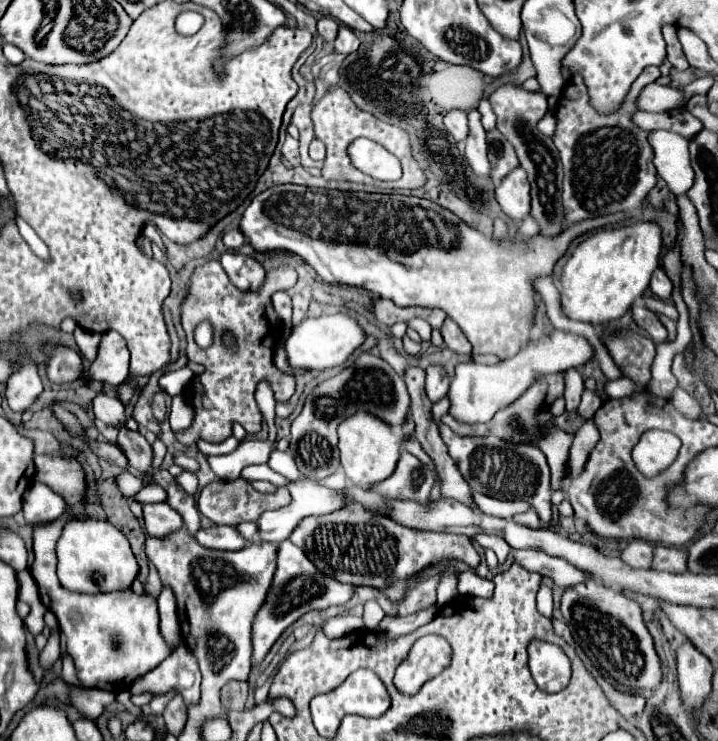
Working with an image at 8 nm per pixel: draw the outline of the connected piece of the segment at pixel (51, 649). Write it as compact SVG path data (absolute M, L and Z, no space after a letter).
M54 629L54 631L50 633L50 637L48 637L46 647L44 647L42 653L40 653L40 663L42 663L42 667L48 669L48 667L58 659L58 655L60 655L60 629Z

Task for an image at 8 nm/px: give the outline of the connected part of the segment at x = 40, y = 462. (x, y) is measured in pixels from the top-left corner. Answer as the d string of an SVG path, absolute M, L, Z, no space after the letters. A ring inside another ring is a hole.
M36 455L34 465L35 480L61 494L68 503L68 509L72 509L72 517L86 517L86 513L82 513L84 503L82 493L86 489L82 465L76 459L50 457L50 455Z

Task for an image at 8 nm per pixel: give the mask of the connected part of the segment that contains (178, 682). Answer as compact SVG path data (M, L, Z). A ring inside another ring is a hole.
M186 645L178 647L168 659L164 659L162 671L150 671L144 677L136 679L132 683L132 687L130 687L130 693L138 695L147 691L155 696L156 691L158 693L166 693L166 691L172 691L172 689L180 691L180 695L184 697L186 705L196 705L200 701L200 669L198 669L196 657L190 655L190 651L188 651Z

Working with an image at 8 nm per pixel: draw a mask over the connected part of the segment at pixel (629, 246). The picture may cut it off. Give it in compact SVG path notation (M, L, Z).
M654 223L598 229L574 249L562 269L558 289L562 313L572 321L590 323L594 327L620 319L632 301L642 297L648 287L650 275L660 263L660 247L662 229Z

